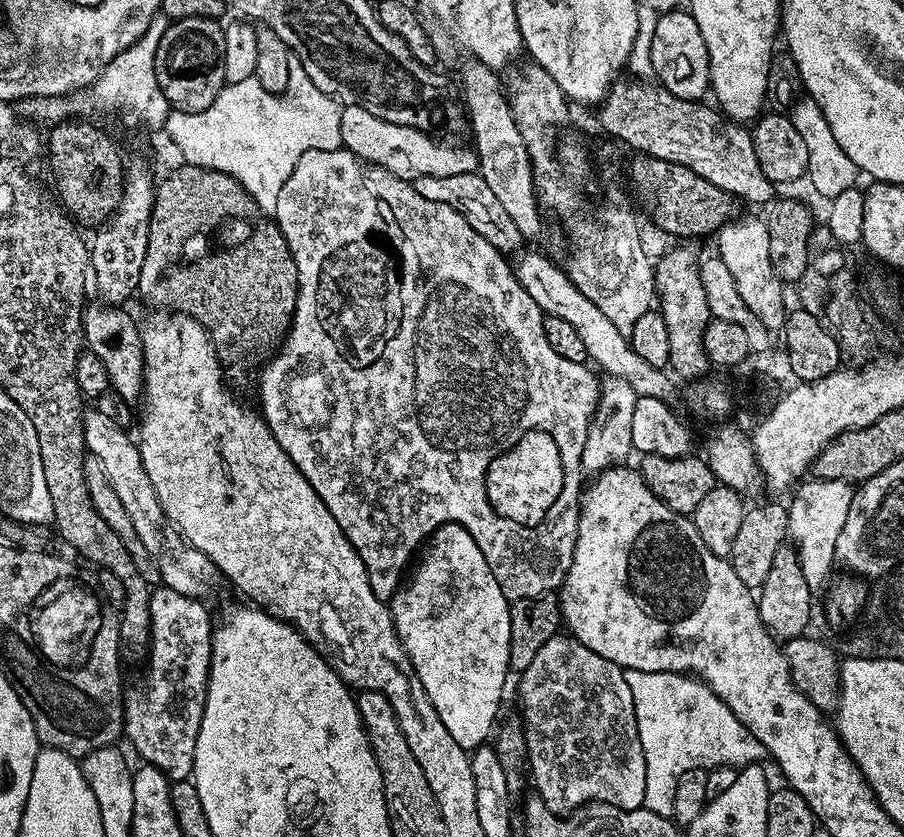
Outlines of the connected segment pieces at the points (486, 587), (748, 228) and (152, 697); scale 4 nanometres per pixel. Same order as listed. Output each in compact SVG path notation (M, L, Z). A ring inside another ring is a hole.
M444 524L441 528L437 528L427 543L423 545L419 556L420 565L417 566L416 573L409 580L407 577L391 598L392 621L396 624L396 633L400 639L400 645L404 647L408 661L414 666L416 677L420 679L430 702L438 710L438 718L442 718L442 726L446 726L446 730L450 730L450 738L454 738L454 742L458 742L458 746L462 746L465 750L475 750L487 741L484 740L487 736L489 739L493 735L494 729L497 727L498 717L501 715L501 713L499 714L500 699L504 696L504 683L507 682L508 676L510 677L508 666L510 602L502 594L502 586L498 586L498 578L494 578L482 550L478 550L478 542L474 542L472 535L461 524Z
M744 216L741 220L733 218L715 233L715 240L720 247L718 249L720 260L726 262L726 267L734 278L734 286L738 286L738 294L742 294L742 302L746 302L746 306L750 306L750 310L754 310L754 314L758 314L758 318L770 330L783 329L786 319L784 292L780 289L782 287L780 277L772 269L767 223L756 216Z
M156 586L150 598L150 622L152 643L148 645L146 661L148 673L144 676L144 688L129 687L124 693L124 736L145 764L153 764L167 774L169 781L186 780L192 775L196 739L202 726L202 714L208 693L208 675L212 665L212 634L208 628L208 612L199 599L178 594L178 590Z

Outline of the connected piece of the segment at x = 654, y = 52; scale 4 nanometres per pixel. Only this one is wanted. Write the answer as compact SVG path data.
M673 10L657 15L654 26L654 42L650 46L650 58L655 79L670 94L687 100L700 100L700 88L707 89L708 51L706 42L702 42L702 30L694 22L691 11Z

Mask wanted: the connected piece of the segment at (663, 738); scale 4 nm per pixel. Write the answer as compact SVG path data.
M638 670L625 671L624 677L630 686L630 694L634 698L634 710L638 722L638 738L642 742L642 754L646 758L646 794L644 807L654 814L671 817L674 790L678 778L686 774L686 770L703 768L724 768L727 764L743 766L755 764L765 759L766 753L762 742L738 722L738 718L699 678L679 672L639 672Z

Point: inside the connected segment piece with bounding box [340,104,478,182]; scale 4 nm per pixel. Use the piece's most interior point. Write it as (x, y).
(409, 153)

